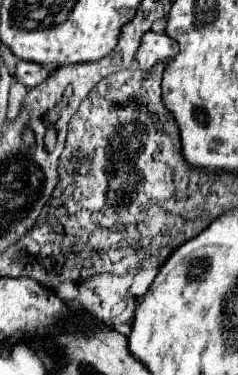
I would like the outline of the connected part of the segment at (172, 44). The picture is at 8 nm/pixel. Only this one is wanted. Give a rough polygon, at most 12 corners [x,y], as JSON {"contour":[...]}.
{"contour":[[145,33],[137,51],[141,69],[179,53],[169,35]]}

